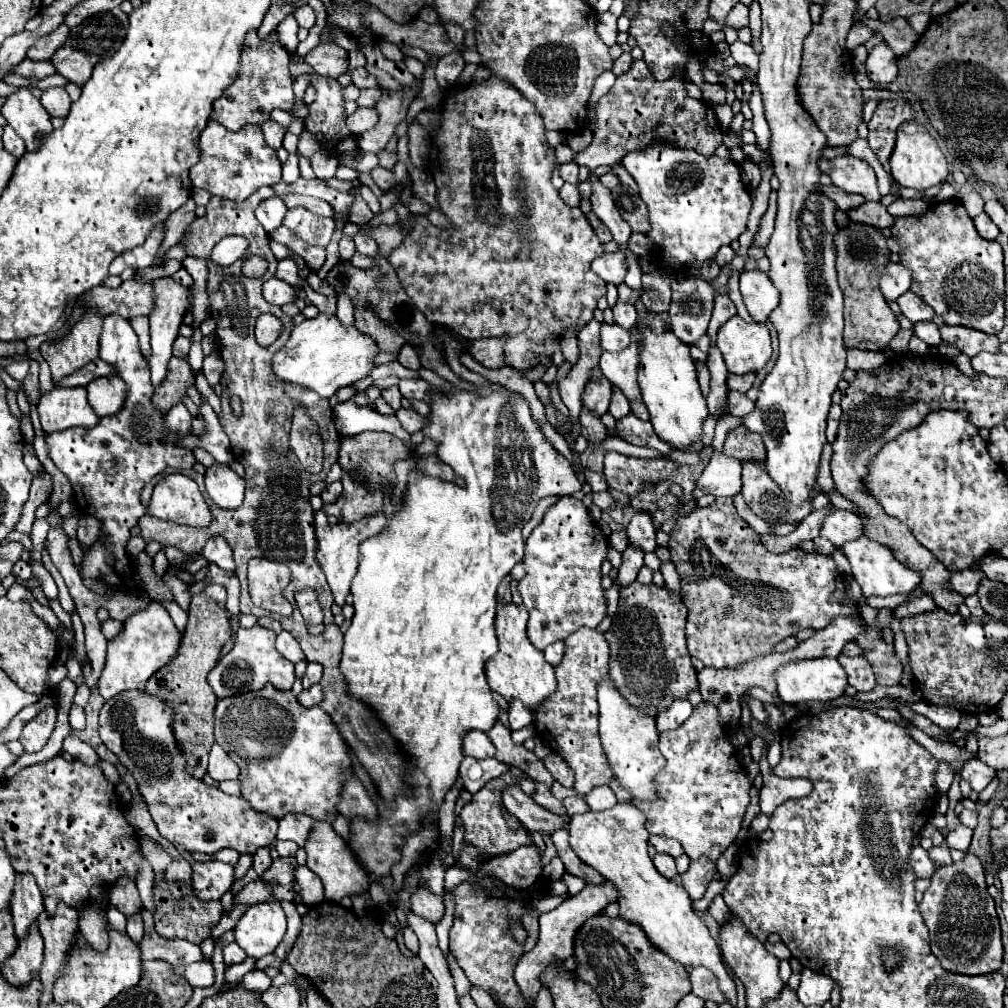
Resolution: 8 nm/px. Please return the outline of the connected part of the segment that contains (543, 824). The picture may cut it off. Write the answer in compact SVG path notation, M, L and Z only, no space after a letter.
M507 787L503 793L503 803L511 815L515 815L529 831L537 831L541 835L553 835L557 827L569 827L569 817L559 817L539 807L529 795L525 795L519 787Z

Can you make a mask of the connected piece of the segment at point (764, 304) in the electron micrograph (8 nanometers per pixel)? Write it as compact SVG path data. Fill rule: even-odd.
M755 269L753 271L743 271L741 279L739 279L739 285L741 285L743 303L749 311L749 315L755 321L765 323L769 313L779 303L779 291L775 289L775 285L767 277L767 273L755 271Z

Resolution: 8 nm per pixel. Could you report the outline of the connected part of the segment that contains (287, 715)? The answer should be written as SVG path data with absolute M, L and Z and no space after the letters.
M271 685L257 693L241 693L219 699L215 709L215 741L239 765L243 799L247 799L257 811L269 813L275 819L281 819L287 813L303 813L317 821L335 821L335 805L341 797L341 783L349 777L351 759L349 747L337 731L337 725L321 707L305 709L297 703L293 691L279 691Z

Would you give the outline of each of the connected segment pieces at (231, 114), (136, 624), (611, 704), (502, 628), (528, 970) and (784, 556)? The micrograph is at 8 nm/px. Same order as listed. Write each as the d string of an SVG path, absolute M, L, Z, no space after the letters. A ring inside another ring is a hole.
M257 29L249 31L241 49L241 69L235 81L223 91L219 99L213 101L211 121L221 123L231 131L239 131L245 125L261 125L269 119L273 109L291 109L293 95L293 77L289 73L289 51L277 37L277 31L271 31L265 39L257 37Z
M149 603L141 611L135 611L123 621L123 631L107 643L107 663L99 679L99 695L103 695L103 699L111 699L121 691L139 689L155 671L171 663L177 655L179 643L181 633L161 603Z
M609 675L601 679L599 689L599 735L601 745L607 753L609 765L613 767L615 779L629 791L633 799L655 799L655 781L653 777L665 767L665 757L659 751L659 733L655 729L655 719L643 715L631 707L619 691L613 687Z
M497 599L497 615L495 615L495 635L499 639L499 653L487 659L485 665L485 675L487 683L493 691L503 695L507 701L519 699L523 701L529 709L537 707L543 703L555 689L557 689L557 679L555 679L555 669L549 665L543 657L543 651L535 649L531 641L527 639L525 633L527 627L527 611L525 605L515 605L515 603L501 603Z
M605 883L601 887L597 885L585 885L583 891L579 891L577 895L565 899L557 909L545 913L539 917L539 939L537 945L525 953L517 967L515 967L515 981L519 985L519 991L523 993L525 1001L531 1005L533 999L537 997L541 983L539 983L539 975L543 973L543 969L553 961L553 959L563 959L563 957L571 957L573 955L573 935L577 933L577 927L581 927L581 923L585 923L587 917L597 915L597 911L603 911L607 907L609 901L617 901L617 891L611 883Z
M717 497L713 505L709 507L697 507L693 509L691 513L683 515L677 519L671 535L669 535L669 545L667 545L669 553L671 553L671 561L677 569L677 573L681 575L681 601L683 605L687 607L687 649L691 653L691 657L697 657L705 663L705 667L737 667L737 665L743 665L745 661L751 661L755 657L761 657L761 655L767 655L773 651L775 643L779 643L781 639L801 631L801 629L823 629L831 623L833 617L839 615L850 616L858 615L859 607L855 603L851 603L847 599L847 593L845 593L845 579L841 578L841 573L837 571L837 565L831 555L823 555L821 553L805 553L801 549L791 549L787 553L771 553L767 551L763 545L761 545L761 539L759 539L759 533L755 533L735 511L733 507L733 501L731 499L721 499Z

